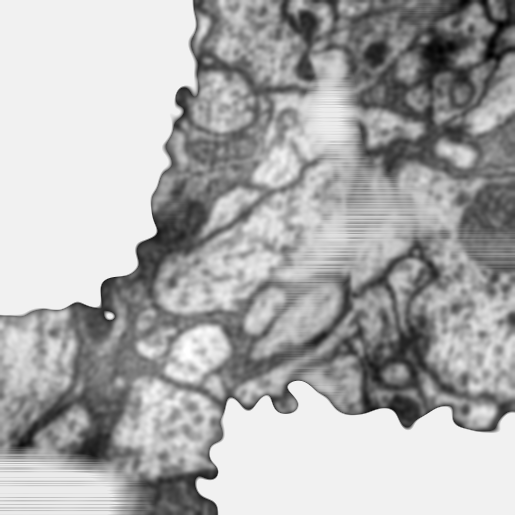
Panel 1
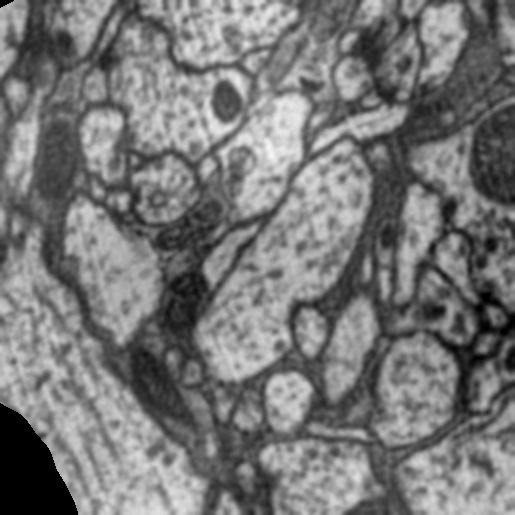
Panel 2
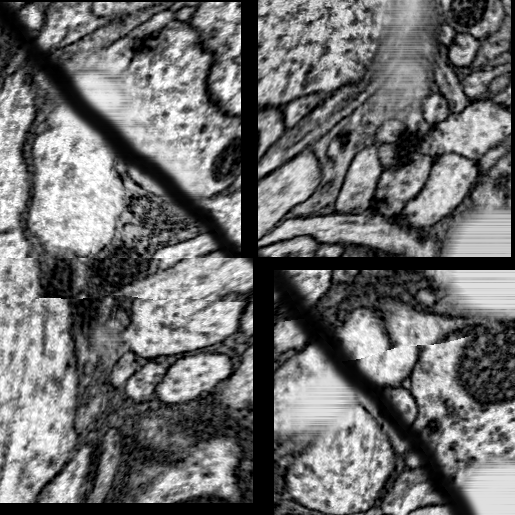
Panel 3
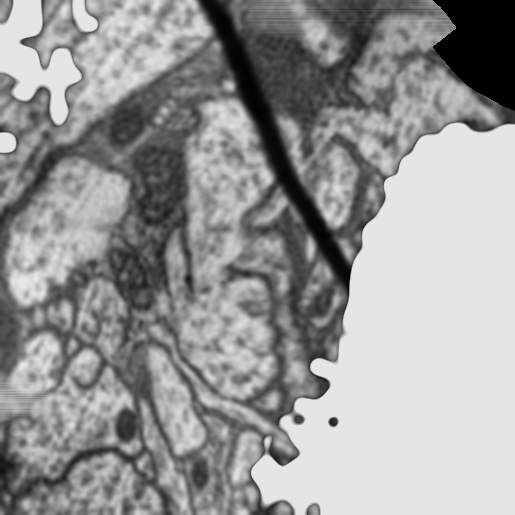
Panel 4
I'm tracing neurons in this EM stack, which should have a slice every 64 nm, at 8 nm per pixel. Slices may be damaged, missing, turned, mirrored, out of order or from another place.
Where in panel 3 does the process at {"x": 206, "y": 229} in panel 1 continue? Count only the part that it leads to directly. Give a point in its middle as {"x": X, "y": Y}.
{"x": 206, "y": 245}

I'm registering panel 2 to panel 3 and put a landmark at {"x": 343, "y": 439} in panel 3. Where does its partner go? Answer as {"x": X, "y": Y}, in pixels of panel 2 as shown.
{"x": 391, "y": 372}

